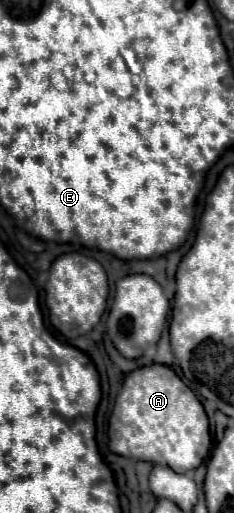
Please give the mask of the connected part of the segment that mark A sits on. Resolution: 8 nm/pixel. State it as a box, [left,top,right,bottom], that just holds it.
[109,365,211,473]

